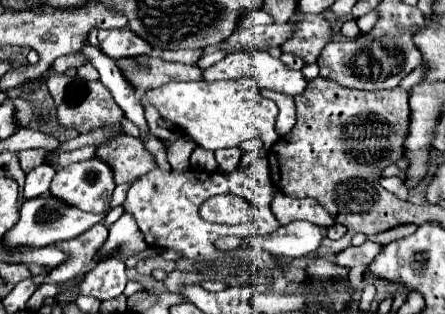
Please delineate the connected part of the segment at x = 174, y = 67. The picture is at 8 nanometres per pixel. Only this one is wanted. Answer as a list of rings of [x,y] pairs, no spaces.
[[[129,57],[117,61],[119,69],[131,81],[135,89],[147,91],[167,81],[199,81],[201,69],[197,65],[183,65],[183,63],[167,63],[159,57]]]

